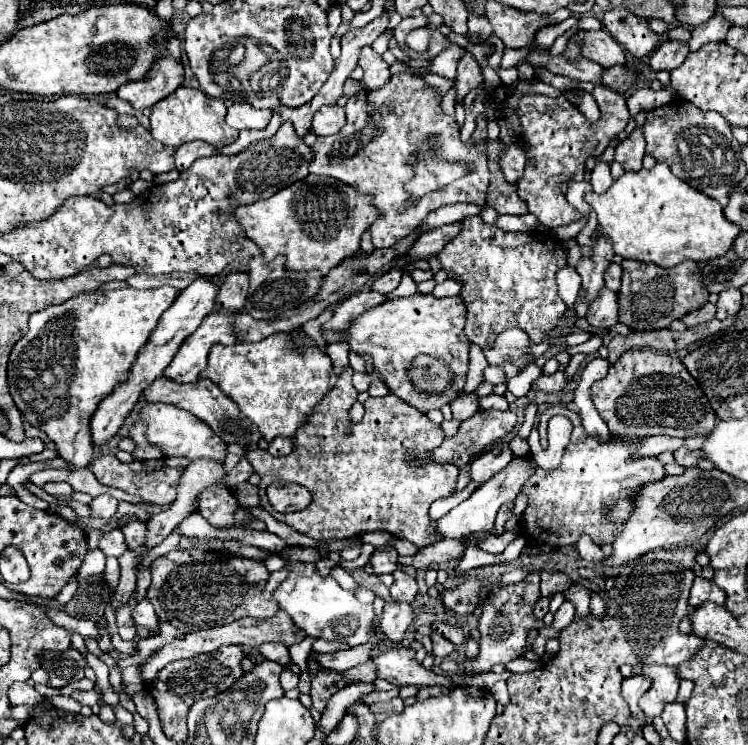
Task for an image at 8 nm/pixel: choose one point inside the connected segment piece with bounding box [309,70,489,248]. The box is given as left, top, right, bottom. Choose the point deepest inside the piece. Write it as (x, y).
(386, 128)

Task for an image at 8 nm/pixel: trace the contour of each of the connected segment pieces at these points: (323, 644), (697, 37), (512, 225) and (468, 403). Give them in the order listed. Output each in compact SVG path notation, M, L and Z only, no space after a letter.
M315 638L313 640L313 650L315 652L335 652L339 648L349 648L349 646L343 644L343 642L327 642L323 638Z
M713 16L709 22L705 22L705 24L701 24L701 26L697 26L693 30L691 40L687 42L689 52L697 52L707 42L721 42L721 40L725 40L725 34L727 34L729 28L731 26L727 26L727 22L723 22L723 20Z
M533 214L523 216L499 216L495 222L497 228L503 232L531 232L537 226L537 218Z
M461 394L459 398L455 398L451 402L451 410L453 410L453 418L455 420L467 420L471 418L477 410L479 410L479 404L477 404L477 394Z

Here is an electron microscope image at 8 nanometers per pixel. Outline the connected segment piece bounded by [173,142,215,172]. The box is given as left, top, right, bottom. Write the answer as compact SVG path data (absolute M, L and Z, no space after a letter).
M189 142L189 144L183 144L179 148L175 148L175 168L179 172L187 170L197 158L203 158L203 156L213 156L215 154L215 146L207 146L207 142Z

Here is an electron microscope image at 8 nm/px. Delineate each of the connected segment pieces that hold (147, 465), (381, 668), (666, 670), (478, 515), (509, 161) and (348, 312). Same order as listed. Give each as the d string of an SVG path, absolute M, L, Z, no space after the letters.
M103 454L103 456L97 456L93 460L91 470L93 470L95 478L101 484L115 486L119 490L125 490L127 494L141 496L143 502L147 502L147 504L153 504L153 506L169 506L175 500L179 474L181 474L181 470L185 470L187 458L163 456L160 459L135 460L130 464L143 464L143 469L141 467L135 467L137 465L121 464L113 454Z
M389 648L383 654L373 658L377 666L377 678L389 680L395 686L447 686L453 688L451 682L431 670L425 670L417 660L415 652L409 648Z
M643 664L641 674L651 680L651 688L639 700L639 706L649 718L655 718L663 712L667 702L677 698L679 690L679 674L675 666L659 666L659 664Z
M513 458L507 468L503 468L499 474L495 474L495 478L491 478L491 482L485 482L483 486L479 486L465 502L461 502L457 508L453 508L443 518L439 518L435 522L435 534L441 540L445 540L445 538L463 538L463 536L477 532L477 530L491 530L499 508L517 498L523 482L529 476L531 476L531 468L529 468L527 458Z
M517 144L505 146L503 152L499 154L499 166L509 184L515 184L519 176L523 176L523 166L525 166L525 154L523 148Z
M361 290L357 294L351 294L335 308L333 318L327 322L327 330L343 330L343 326L347 326L351 318L357 318L359 314L363 314L363 310L379 306L385 300L387 300L387 294L381 294L375 290Z

